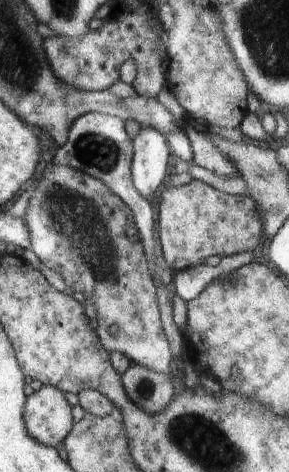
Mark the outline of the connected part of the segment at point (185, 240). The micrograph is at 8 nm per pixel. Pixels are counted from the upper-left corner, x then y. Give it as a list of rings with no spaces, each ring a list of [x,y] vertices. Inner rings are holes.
[[[192,179],[185,185],[166,188],[162,192],[159,202],[158,236],[162,256],[166,260],[164,265],[173,274],[189,266],[204,265],[210,256],[227,257],[240,252],[250,252],[260,244],[262,234],[264,234],[262,212],[257,208],[255,200],[248,195],[231,196],[198,179]]]

